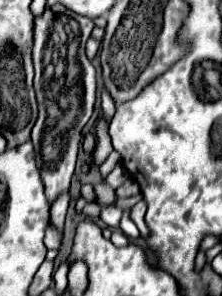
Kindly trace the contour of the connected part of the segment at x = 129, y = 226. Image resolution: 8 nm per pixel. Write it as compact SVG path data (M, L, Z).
M128 210L124 212L124 216L122 216L122 222L120 222L120 230L130 238L130 240L136 240L136 238L140 238L140 230L136 228L136 224L132 220L130 220L130 216L128 216Z

